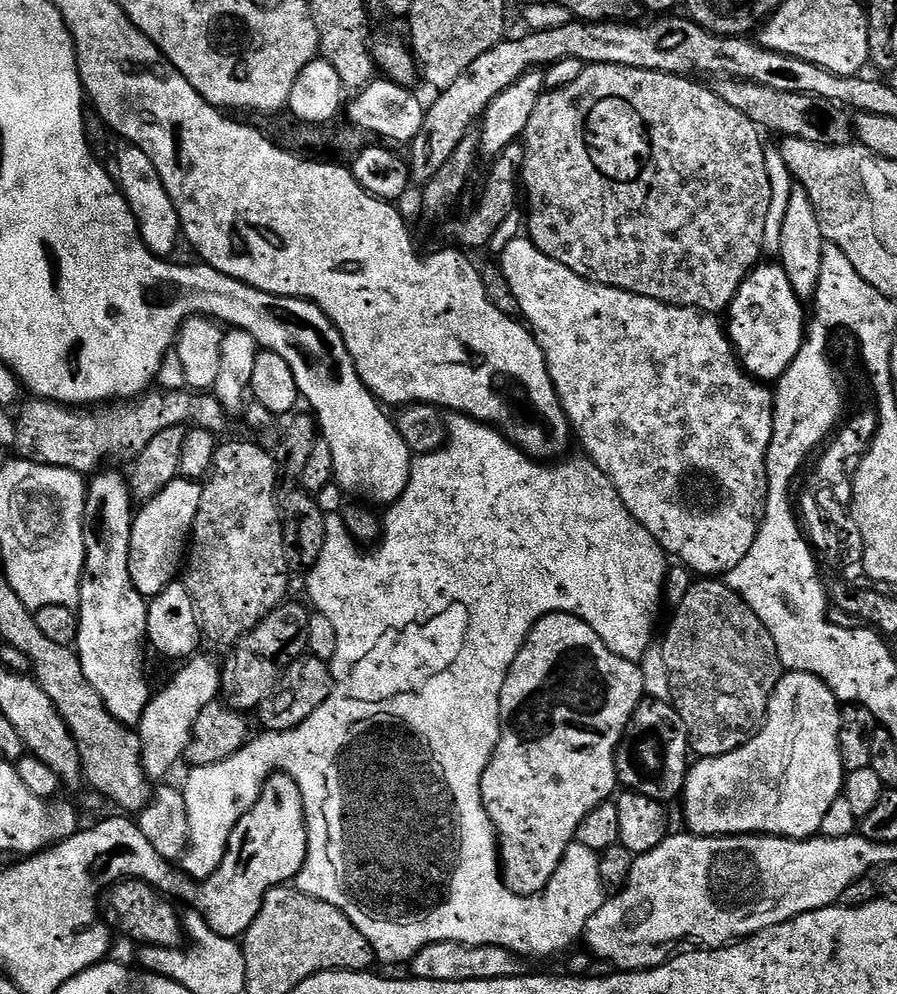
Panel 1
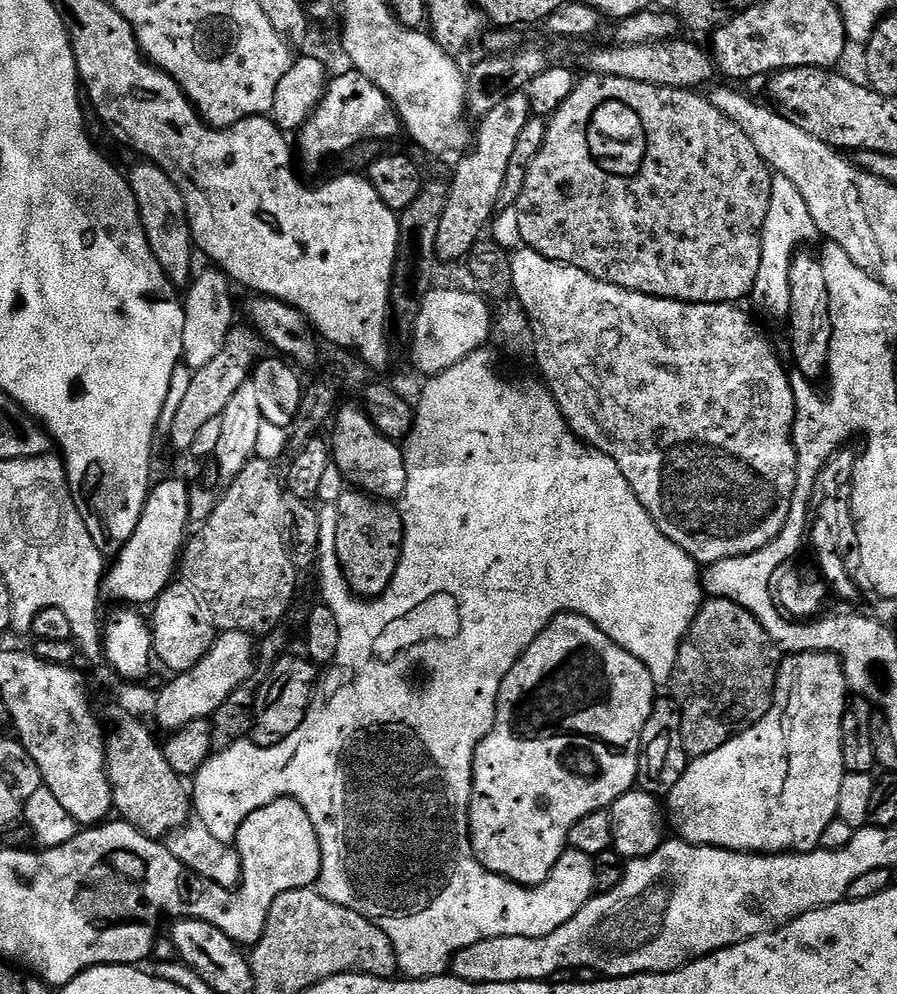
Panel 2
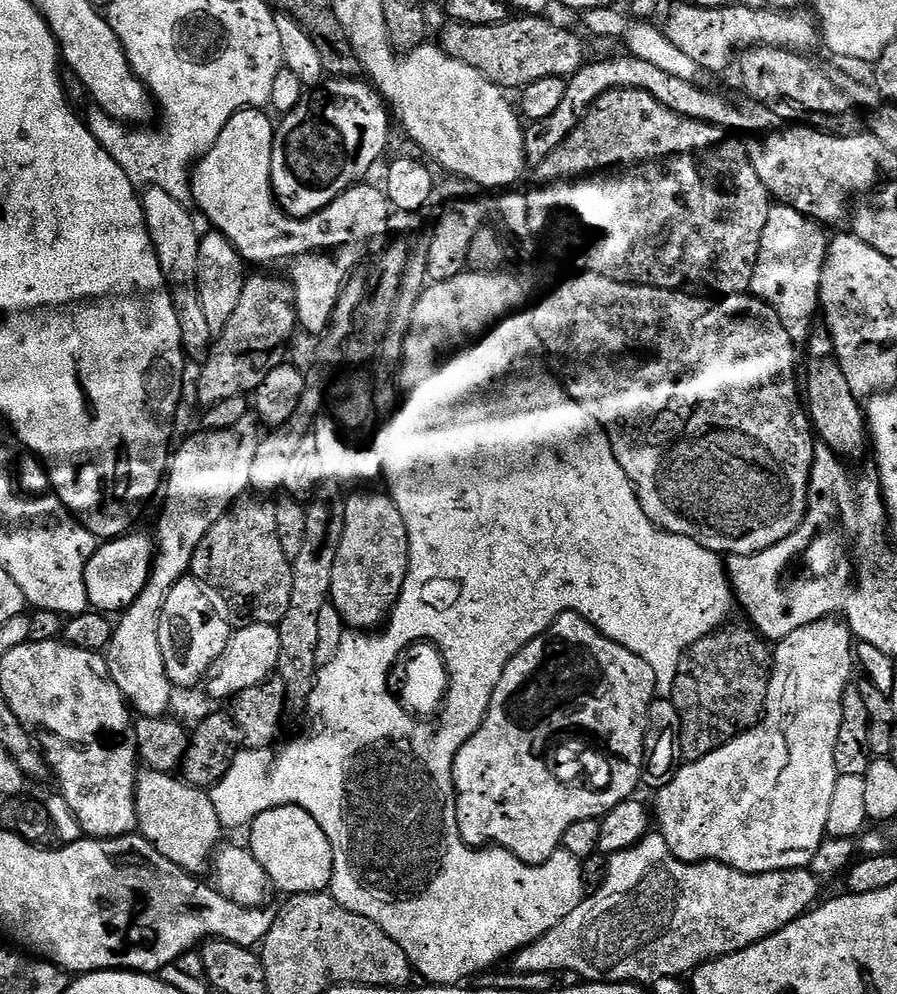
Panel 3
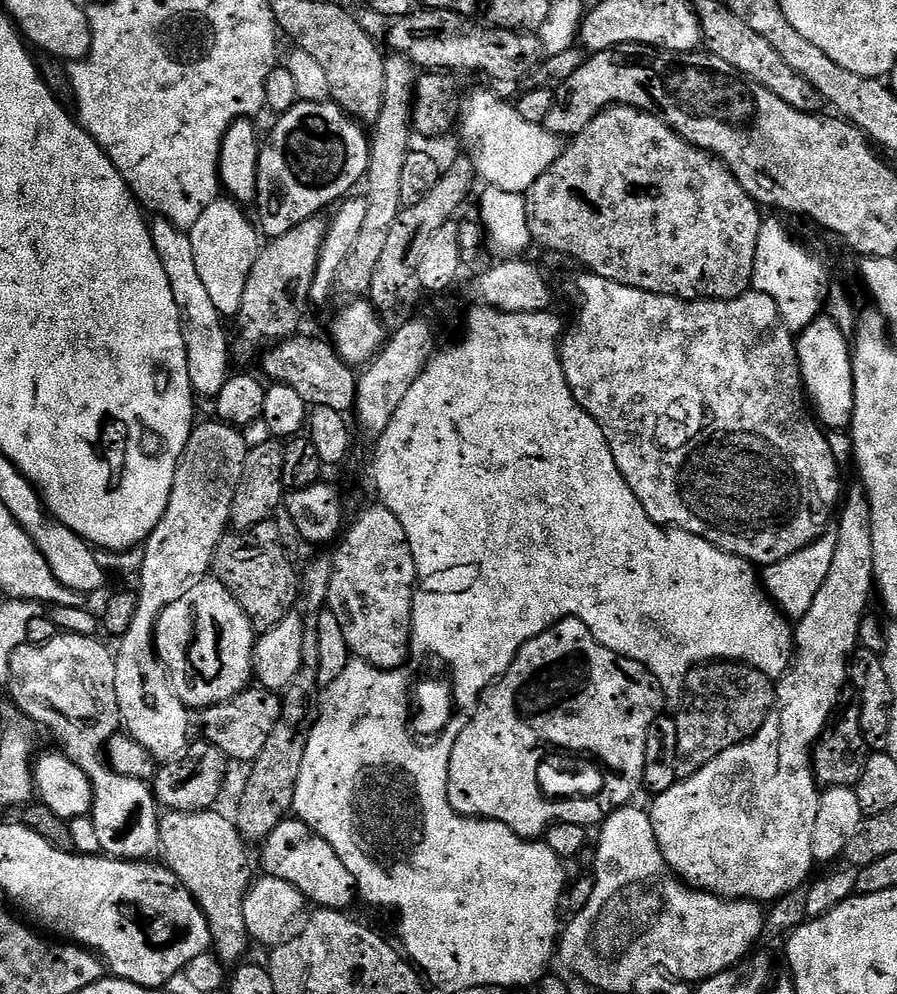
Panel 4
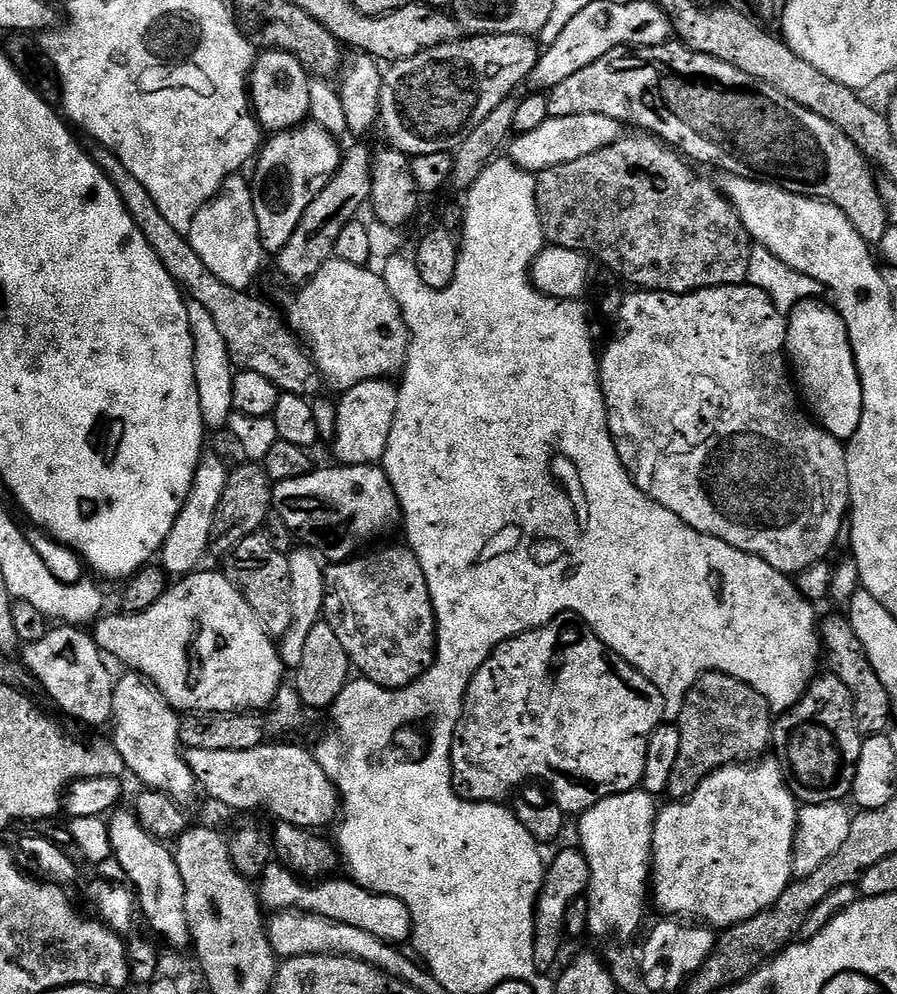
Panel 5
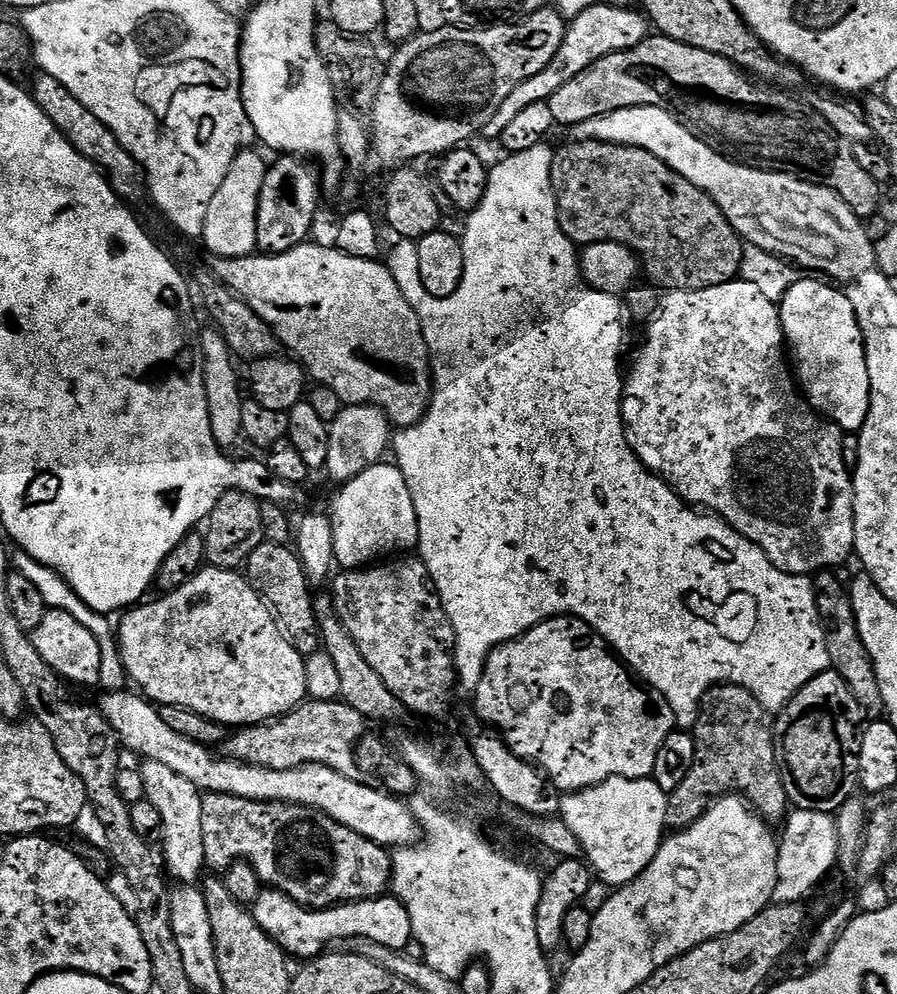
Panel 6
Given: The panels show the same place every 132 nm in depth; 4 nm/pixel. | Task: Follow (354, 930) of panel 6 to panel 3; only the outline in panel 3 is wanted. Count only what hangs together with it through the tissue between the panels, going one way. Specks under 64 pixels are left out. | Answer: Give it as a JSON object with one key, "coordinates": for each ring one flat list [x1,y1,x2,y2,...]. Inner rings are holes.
{"coordinates":[[297,804,271,808,253,820,247,833,247,847,258,858,273,889,281,888,284,894,322,892,332,883,332,847,318,822]]}

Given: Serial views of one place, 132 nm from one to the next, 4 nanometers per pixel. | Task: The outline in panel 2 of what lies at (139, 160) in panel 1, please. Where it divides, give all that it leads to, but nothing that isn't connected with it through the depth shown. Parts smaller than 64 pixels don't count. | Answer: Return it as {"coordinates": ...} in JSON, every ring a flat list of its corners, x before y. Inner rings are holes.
{"coordinates":[[140,162,133,172,127,173,128,185,132,187,134,198,138,202,138,210,142,218,142,226,146,230,146,238,150,242,150,250,154,258,158,258,158,266,177,286,184,286,193,279,192,272,192,231,188,225,186,206,182,202,182,194,174,182,156,164]]}

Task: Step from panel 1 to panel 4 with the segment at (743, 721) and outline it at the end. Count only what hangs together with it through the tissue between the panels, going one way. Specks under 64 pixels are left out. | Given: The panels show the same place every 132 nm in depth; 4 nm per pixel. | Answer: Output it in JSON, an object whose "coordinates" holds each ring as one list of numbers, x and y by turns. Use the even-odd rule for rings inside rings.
{"coordinates":[[730,660,709,662,693,668,688,674,686,692,688,709,676,720,676,737,678,738,676,754,681,761,692,760,693,769,701,768,720,752,745,744,750,737,756,736,760,727,766,722,766,718,774,711,774,705,777,703,776,696,778,697,773,677,762,674,749,664,737,664]]}

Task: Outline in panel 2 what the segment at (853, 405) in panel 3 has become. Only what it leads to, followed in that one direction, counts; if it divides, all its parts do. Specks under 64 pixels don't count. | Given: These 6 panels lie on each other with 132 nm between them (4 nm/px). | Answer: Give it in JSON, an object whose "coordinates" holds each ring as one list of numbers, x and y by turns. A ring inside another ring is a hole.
{"coordinates":[[800,250,793,258,790,266,790,308,786,319,788,325,788,340,792,343,792,360,801,372,803,379,816,382,825,375,830,358,830,342,832,341,832,323,830,322,830,286,826,286,826,277,822,271,822,262,819,255]]}

